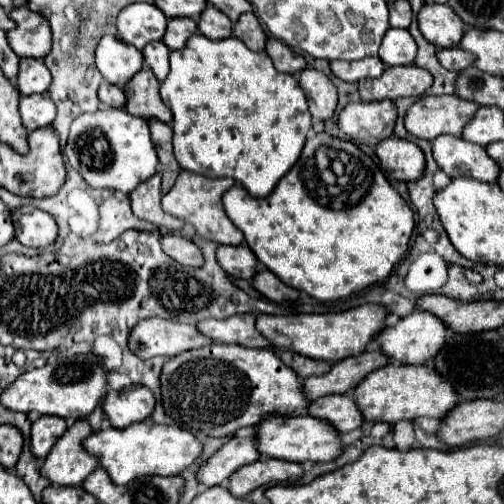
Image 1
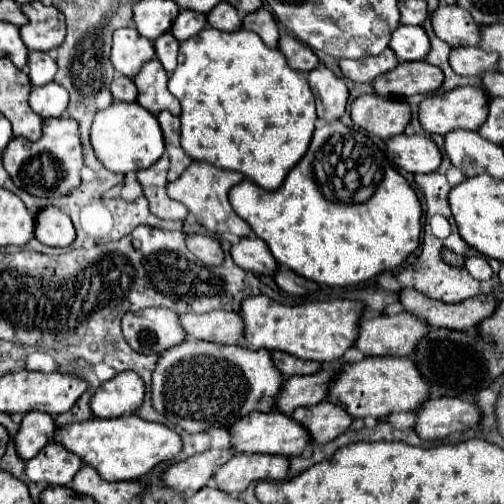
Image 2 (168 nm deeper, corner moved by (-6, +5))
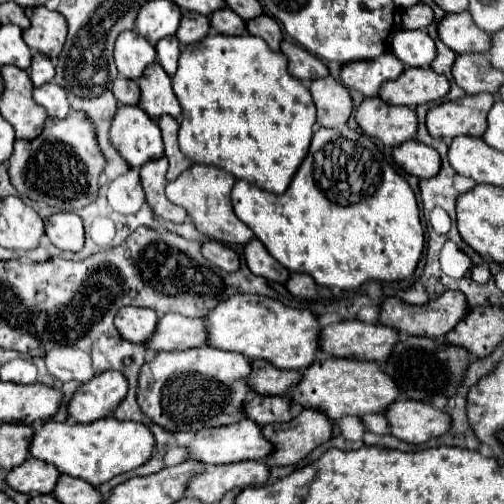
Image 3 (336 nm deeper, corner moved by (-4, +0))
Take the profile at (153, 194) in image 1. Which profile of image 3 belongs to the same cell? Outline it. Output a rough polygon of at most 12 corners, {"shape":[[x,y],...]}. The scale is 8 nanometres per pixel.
{"shape":[[167,159],[141,167],[147,205],[155,215],[181,223],[187,211],[165,197]]}

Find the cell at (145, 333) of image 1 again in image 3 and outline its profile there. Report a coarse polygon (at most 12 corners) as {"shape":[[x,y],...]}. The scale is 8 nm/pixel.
{"shape":[[123,307],[115,325],[123,339],[143,343],[155,331],[153,309]]}

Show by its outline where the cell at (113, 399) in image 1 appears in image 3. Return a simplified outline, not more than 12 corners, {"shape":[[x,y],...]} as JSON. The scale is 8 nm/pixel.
{"shape":[[103,371],[67,403],[77,423],[113,415],[125,399],[127,379]]}

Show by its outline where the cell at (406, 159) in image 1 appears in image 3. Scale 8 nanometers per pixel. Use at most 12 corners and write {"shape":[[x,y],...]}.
{"shape":[[405,141],[393,149],[393,161],[415,177],[435,177],[439,153]]}

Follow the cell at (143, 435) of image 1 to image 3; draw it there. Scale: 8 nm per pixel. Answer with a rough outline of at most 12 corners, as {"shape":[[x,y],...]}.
{"shape":[[45,421],[29,455],[97,487],[153,455],[145,425]]}

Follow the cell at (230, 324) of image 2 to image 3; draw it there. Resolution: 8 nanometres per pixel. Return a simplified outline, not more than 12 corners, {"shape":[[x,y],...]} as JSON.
{"shape":[[165,313],[143,343],[151,351],[205,345],[205,325]]}

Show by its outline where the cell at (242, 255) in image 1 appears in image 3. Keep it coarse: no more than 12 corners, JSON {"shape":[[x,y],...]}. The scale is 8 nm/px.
{"shape":[[257,239],[245,245],[251,273],[285,283],[289,271]]}

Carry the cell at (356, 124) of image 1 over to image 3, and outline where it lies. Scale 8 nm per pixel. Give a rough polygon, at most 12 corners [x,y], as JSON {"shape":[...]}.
{"shape":[[363,99],[355,119],[365,133],[397,147],[417,133],[411,107]]}

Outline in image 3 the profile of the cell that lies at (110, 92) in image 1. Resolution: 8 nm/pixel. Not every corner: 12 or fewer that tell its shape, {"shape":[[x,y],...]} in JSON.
{"shape":[[117,77],[113,95],[123,105],[139,103],[137,81]]}

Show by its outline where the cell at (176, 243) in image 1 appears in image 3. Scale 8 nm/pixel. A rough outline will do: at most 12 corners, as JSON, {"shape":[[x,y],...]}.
{"shape":[[203,243],[203,255],[223,271],[235,273],[241,263],[231,247]]}

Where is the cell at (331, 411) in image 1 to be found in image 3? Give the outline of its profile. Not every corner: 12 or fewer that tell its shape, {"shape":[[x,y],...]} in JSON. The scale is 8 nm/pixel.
{"shape":[[301,409],[265,425],[267,465],[295,465],[331,439],[331,421]]}

